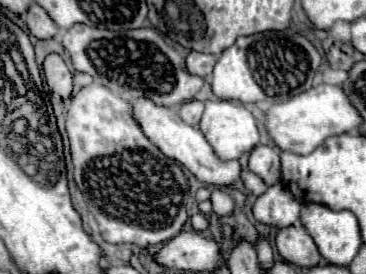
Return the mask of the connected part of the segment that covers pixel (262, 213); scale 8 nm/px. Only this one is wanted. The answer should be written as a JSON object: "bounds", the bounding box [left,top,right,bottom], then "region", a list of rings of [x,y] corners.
{"bounds":[254,184,300,228],"region":[[[284,184],[270,186],[264,194],[258,196],[254,204],[254,218],[262,224],[286,228],[292,226],[300,216],[300,202],[284,188]]]}

